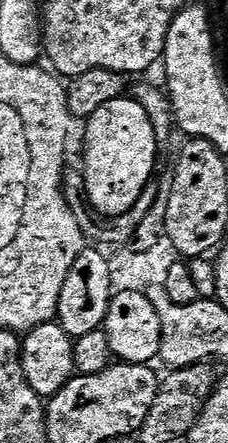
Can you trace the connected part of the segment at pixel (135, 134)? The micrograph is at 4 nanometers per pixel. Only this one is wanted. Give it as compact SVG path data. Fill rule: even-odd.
M121 98L106 102L94 111L92 117L86 120L84 128L84 191L89 204L103 216L121 216L130 211L138 202L142 190L146 185L153 183L152 171L156 168L158 149L154 138L154 126L150 126L150 118L142 106L131 98Z

